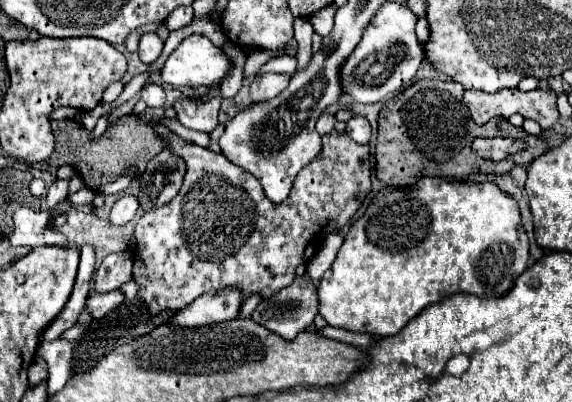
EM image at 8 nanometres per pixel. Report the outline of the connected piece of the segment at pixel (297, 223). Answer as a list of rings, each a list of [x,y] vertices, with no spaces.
[[[152,123],[152,127],[160,133],[162,139],[168,141],[166,147],[172,149],[176,155],[180,155],[180,157],[186,161],[186,165],[188,165],[188,171],[186,171],[186,177],[184,177],[184,183],[182,183],[178,195],[176,195],[170,203],[166,203],[164,207],[158,207],[158,209],[152,209],[152,211],[144,213],[144,215],[138,219],[138,223],[136,223],[136,239],[138,239],[138,245],[136,245],[136,249],[132,251],[132,259],[134,259],[132,279],[138,283],[138,297],[140,297],[140,301],[144,301],[144,303],[148,305],[148,311],[154,313],[154,315],[160,313],[160,311],[166,311],[166,309],[168,309],[168,311],[178,311],[178,309],[190,305],[196,297],[200,297],[200,295],[204,295],[204,293],[208,293],[208,291],[214,291],[214,289],[224,289],[224,287],[238,287],[244,299],[248,299],[248,297],[254,295],[254,293],[258,293],[262,299],[272,297],[272,293],[278,293],[280,289],[284,289],[284,285],[292,285],[296,267],[298,267],[300,263],[308,263],[308,261],[314,257],[316,249],[322,247],[324,239],[326,239],[330,233],[340,231],[340,229],[356,215],[356,211],[360,209],[362,201],[364,201],[366,195],[370,193],[370,175],[372,175],[372,171],[370,171],[370,169],[372,169],[372,165],[370,165],[370,145],[358,145],[358,143],[352,141],[346,133],[338,133],[336,129],[332,129],[328,135],[322,135],[322,151],[320,151],[320,157],[316,157],[316,161],[310,161],[310,163],[296,175],[294,187],[292,187],[292,191],[290,191],[290,197],[288,197],[284,203],[274,205],[274,203],[264,195],[260,181],[258,181],[254,175],[246,173],[244,169],[232,165],[222,153],[214,153],[214,151],[210,151],[210,149],[206,149],[206,147],[200,147],[200,145],[190,145],[190,143],[186,143],[182,137],[174,135],[172,131],[168,131],[164,125]]]

